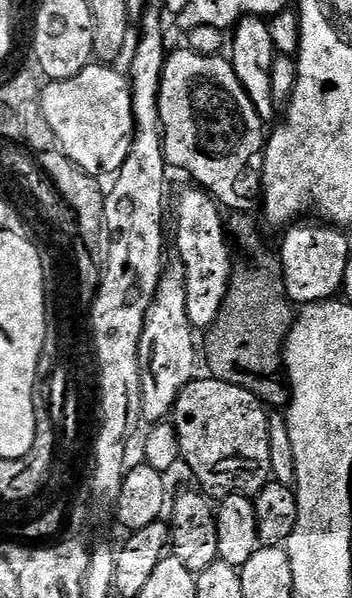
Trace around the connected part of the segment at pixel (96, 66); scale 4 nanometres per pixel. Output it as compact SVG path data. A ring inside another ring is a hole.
M91 63L74 77L51 80L38 95L40 109L47 129L52 133L61 154L69 163L76 164L88 176L99 179L115 176L130 151L135 123L132 111L132 90L129 78L104 63Z

